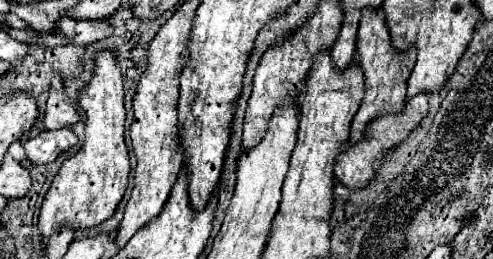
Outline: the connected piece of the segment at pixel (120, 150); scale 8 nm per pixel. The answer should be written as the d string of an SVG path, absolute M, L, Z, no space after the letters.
M100 50L94 56L94 74L90 82L78 94L78 106L84 110L84 144L82 148L64 160L62 168L54 176L54 182L42 202L38 228L44 242L56 226L70 226L72 230L84 230L106 220L124 196L130 172L128 150L124 142L124 80L122 70L112 50Z

